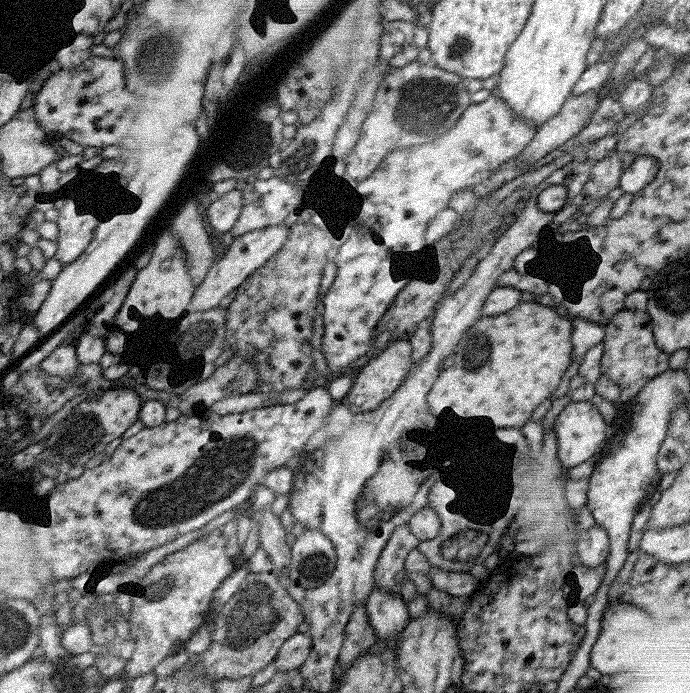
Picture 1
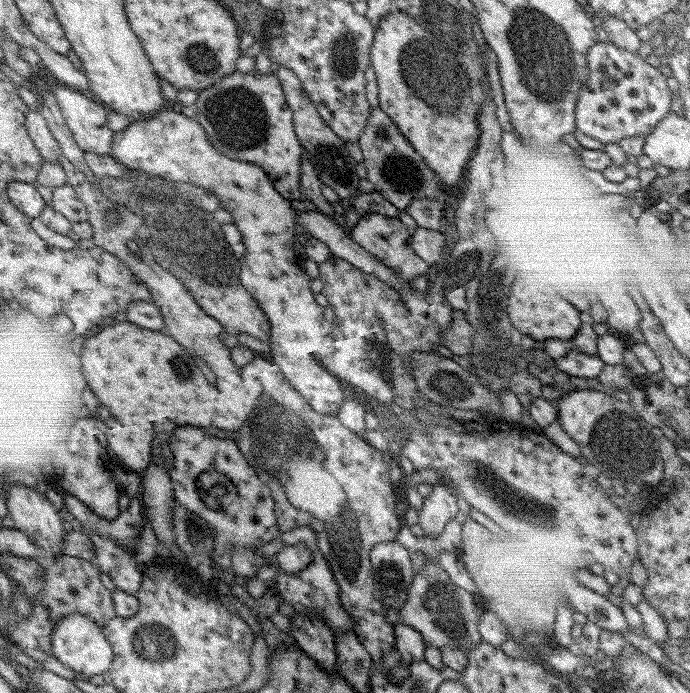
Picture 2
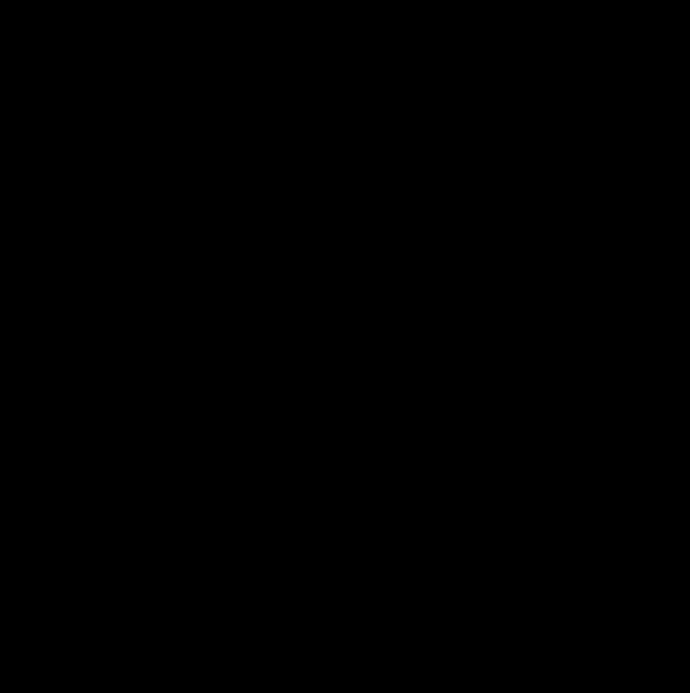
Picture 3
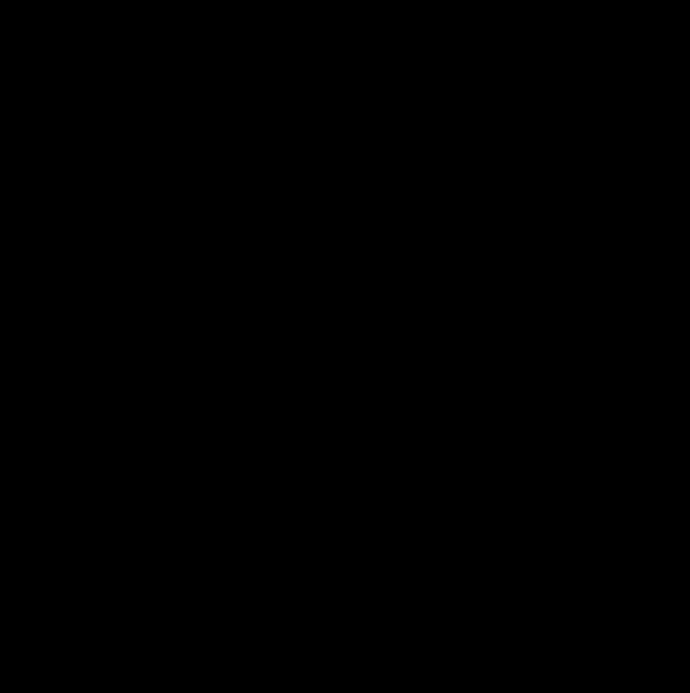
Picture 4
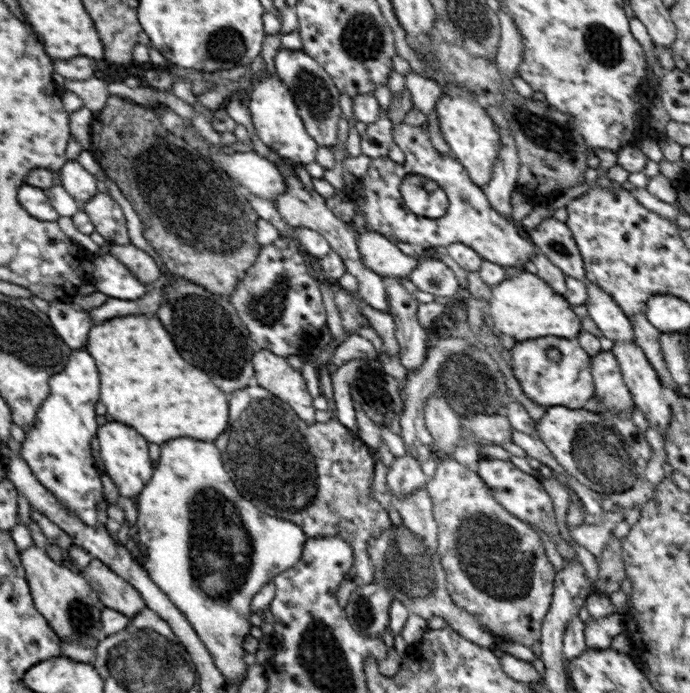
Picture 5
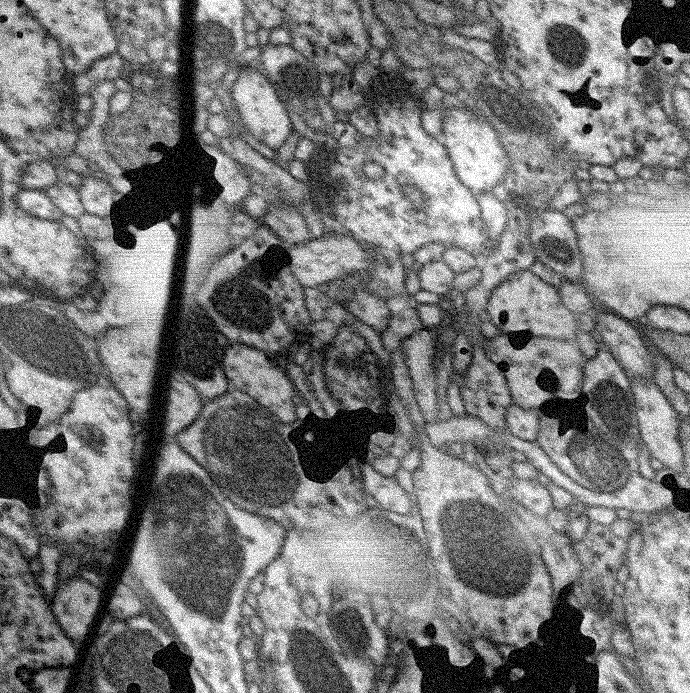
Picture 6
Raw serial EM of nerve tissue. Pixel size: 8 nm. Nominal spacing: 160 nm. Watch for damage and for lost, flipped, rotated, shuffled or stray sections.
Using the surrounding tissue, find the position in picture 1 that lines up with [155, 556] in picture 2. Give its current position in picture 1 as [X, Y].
[548, 559]

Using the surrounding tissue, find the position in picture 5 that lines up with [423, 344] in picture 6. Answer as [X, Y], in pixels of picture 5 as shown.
[435, 346]

